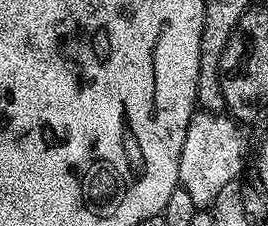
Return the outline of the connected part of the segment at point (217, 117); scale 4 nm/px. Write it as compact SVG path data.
M195 112L184 135L178 172L179 186L188 191L188 195L192 195L192 203L196 203L199 207L208 207L225 185L243 176L242 164L246 161L248 137L241 131L243 132L239 122L225 112Z

